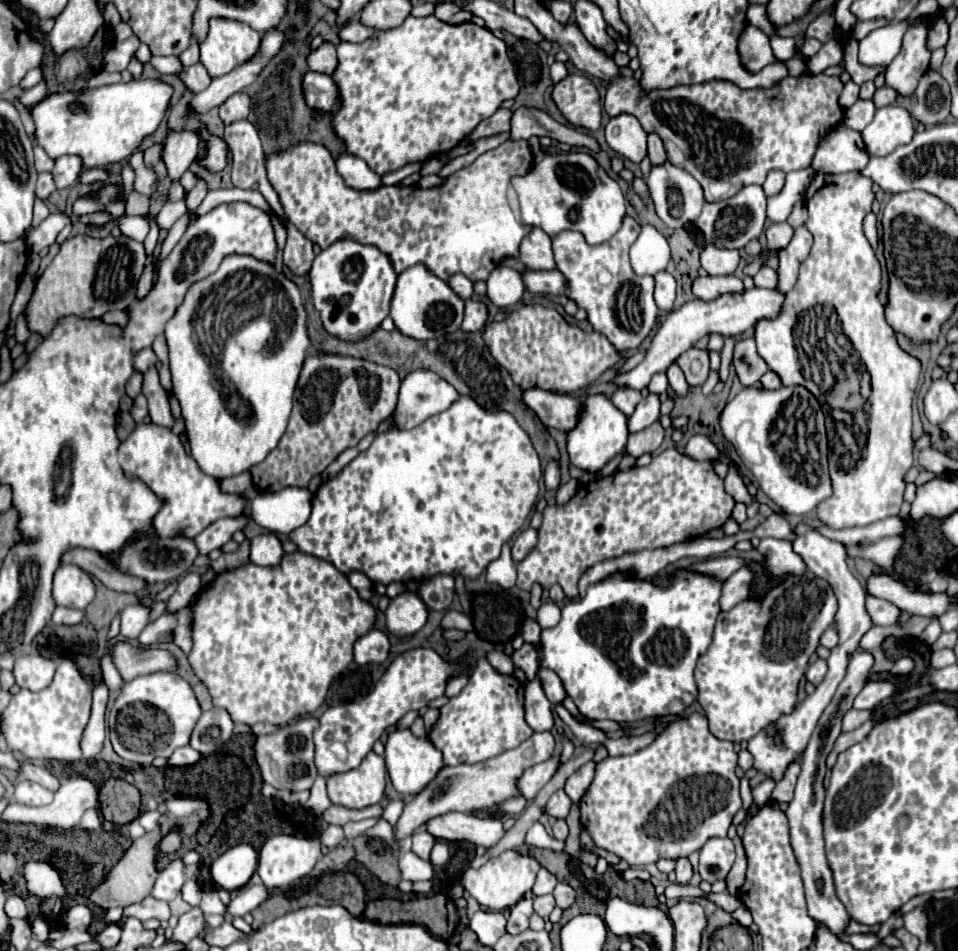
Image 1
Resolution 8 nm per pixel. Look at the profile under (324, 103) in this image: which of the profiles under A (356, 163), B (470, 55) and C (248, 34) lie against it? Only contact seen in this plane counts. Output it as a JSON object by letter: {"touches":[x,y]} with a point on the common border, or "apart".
{"A":"apart","B":{"touches":[339,94]},"C":"apart"}

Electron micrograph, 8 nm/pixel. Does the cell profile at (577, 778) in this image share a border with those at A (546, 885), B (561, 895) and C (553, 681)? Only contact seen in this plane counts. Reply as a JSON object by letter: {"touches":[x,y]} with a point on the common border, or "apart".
{"A":"apart","B":"apart","C":"apart"}

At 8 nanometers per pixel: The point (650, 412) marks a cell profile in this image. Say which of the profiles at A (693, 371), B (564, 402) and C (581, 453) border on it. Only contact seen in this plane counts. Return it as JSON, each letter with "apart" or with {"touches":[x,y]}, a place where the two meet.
{"A":"apart","B":"apart","C":{"touches":[627,425]}}

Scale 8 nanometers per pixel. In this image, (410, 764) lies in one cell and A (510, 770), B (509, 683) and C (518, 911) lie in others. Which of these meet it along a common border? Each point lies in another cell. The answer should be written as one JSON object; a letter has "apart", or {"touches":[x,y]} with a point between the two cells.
{"A":{"touches":[428,784]},"B":{"touches":[437,749]},"C":"apart"}

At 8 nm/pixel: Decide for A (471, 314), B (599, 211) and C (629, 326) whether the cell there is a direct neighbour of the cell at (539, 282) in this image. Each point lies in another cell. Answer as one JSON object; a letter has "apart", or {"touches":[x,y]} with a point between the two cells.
{"A":"apart","B":"apart","C":{"touches":[564,277]}}

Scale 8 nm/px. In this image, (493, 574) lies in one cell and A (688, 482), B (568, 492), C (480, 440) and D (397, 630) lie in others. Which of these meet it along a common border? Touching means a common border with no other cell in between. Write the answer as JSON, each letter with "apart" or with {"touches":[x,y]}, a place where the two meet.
{"A":{"touches":[516,574]},"B":"apart","C":{"touches":[498,556]},"D":"apart"}

